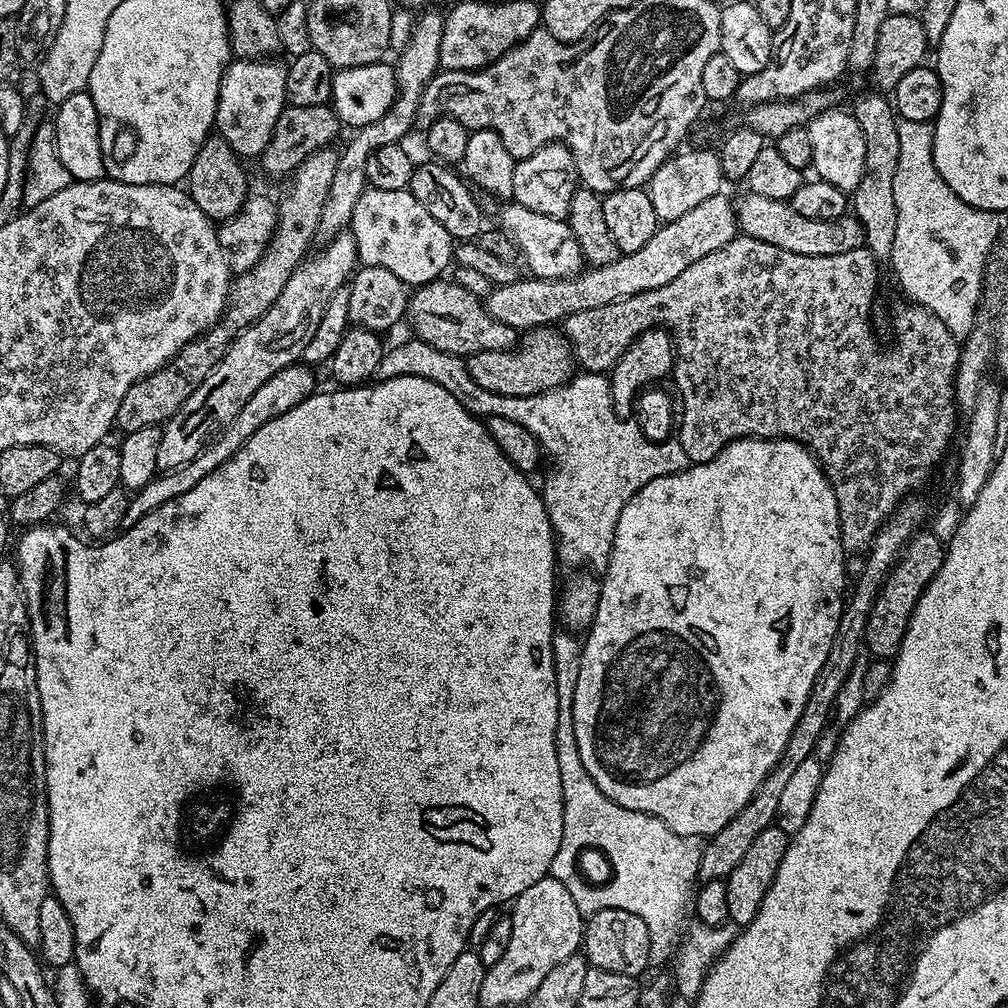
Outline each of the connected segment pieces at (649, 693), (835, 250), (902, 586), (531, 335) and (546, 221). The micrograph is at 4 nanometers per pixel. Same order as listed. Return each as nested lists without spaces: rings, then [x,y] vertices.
[[[749,438],[747,440],[732,440],[714,458],[710,458],[701,464],[692,464],[683,468],[681,472],[675,472],[669,476],[659,476],[654,478],[654,482],[646,482],[630,502],[618,514],[618,526],[614,530],[614,546],[612,547],[612,557],[608,563],[607,572],[603,573],[600,586],[600,601],[598,610],[594,614],[592,627],[588,629],[583,637],[582,643],[582,666],[578,666],[578,686],[574,686],[574,738],[578,738],[578,754],[582,754],[582,766],[594,778],[594,782],[618,806],[626,806],[630,810],[645,812],[651,816],[657,816],[670,830],[674,830],[679,836],[689,838],[707,838],[722,830],[730,818],[734,818],[754,798],[758,786],[770,774],[777,762],[782,758],[786,750],[786,742],[790,742],[790,732],[794,730],[794,722],[798,722],[798,714],[802,714],[802,706],[806,706],[806,698],[810,698],[810,686],[814,686],[814,678],[818,678],[818,670],[822,670],[822,662],[826,662],[826,653],[830,651],[830,642],[834,642],[834,634],[838,630],[838,622],[842,618],[844,601],[846,599],[846,584],[844,588],[845,571],[844,543],[840,540],[840,519],[838,518],[838,498],[834,498],[832,483],[826,478],[823,468],[816,461],[815,456],[796,440],[785,440],[783,438],[773,438],[762,440],[759,438]]]
[[[748,192],[736,204],[736,222],[739,231],[745,236],[753,236],[762,242],[770,242],[770,246],[778,246],[782,250],[790,250],[790,254],[806,254],[807,256],[825,256],[826,254],[846,254],[846,250],[865,247],[864,231],[856,220],[855,215],[849,214],[833,220],[819,220],[818,218],[805,218],[798,214],[787,200],[762,198],[762,194]]]
[[[929,530],[915,532],[908,544],[901,552],[896,564],[888,572],[884,579],[880,592],[876,595],[874,606],[870,610],[870,618],[866,618],[866,630],[864,631],[864,648],[875,659],[891,661],[900,649],[902,638],[906,634],[906,626],[910,622],[910,614],[914,614],[914,606],[918,598],[926,590],[926,586],[938,574],[938,570],[944,561],[946,551],[945,541],[939,540]]]
[[[556,326],[527,329],[515,346],[502,350],[482,350],[467,357],[466,363],[470,378],[474,378],[482,390],[507,396],[529,396],[551,388],[561,388],[574,375],[572,346]]]
[[[504,202],[500,208],[499,227],[507,232],[517,253],[524,255],[528,268],[537,280],[561,280],[567,276],[575,276],[585,267],[584,255],[580,253],[578,238],[574,238],[574,230],[570,230],[567,219],[550,218],[546,214],[534,214],[534,210],[526,210],[526,206],[515,202]]]

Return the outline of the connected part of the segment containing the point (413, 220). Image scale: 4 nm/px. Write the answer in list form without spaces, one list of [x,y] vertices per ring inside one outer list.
[[[369,187],[358,198],[355,217],[350,225],[350,231],[356,237],[356,251],[359,263],[363,266],[382,266],[382,270],[390,270],[403,284],[419,286],[431,284],[439,280],[454,260],[454,241],[450,233],[442,226],[442,222],[434,222],[430,210],[414,198],[411,190],[378,190]]]

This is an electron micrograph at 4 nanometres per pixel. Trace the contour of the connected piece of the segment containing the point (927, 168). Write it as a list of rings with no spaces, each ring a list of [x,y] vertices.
[[[900,120],[898,123],[898,170],[894,174],[894,202],[898,206],[898,230],[894,230],[894,246],[892,247],[890,265],[892,264],[893,270],[896,271],[896,280],[900,283],[901,290],[912,299],[909,301],[913,305],[930,310],[947,326],[950,334],[963,338],[970,334],[970,330],[976,321],[976,309],[982,303],[982,293],[986,279],[986,259],[984,260],[984,255],[987,252],[989,255],[997,243],[1002,231],[1002,225],[1000,225],[1001,217],[997,213],[978,210],[974,206],[962,202],[962,198],[958,198],[958,194],[954,194],[954,190],[950,190],[950,186],[946,186],[946,182],[942,182],[942,174],[938,174],[938,170],[934,166],[934,150],[932,149],[934,146],[934,134],[932,130],[933,125],[929,122]]]

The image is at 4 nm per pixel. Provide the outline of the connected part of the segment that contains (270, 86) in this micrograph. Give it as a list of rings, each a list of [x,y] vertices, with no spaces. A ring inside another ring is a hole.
[[[272,58],[262,60],[237,60],[222,74],[222,86],[218,90],[215,131],[229,143],[240,158],[252,156],[259,158],[274,134],[274,126],[282,110],[288,104],[286,94],[287,67],[283,63],[275,64]]]

